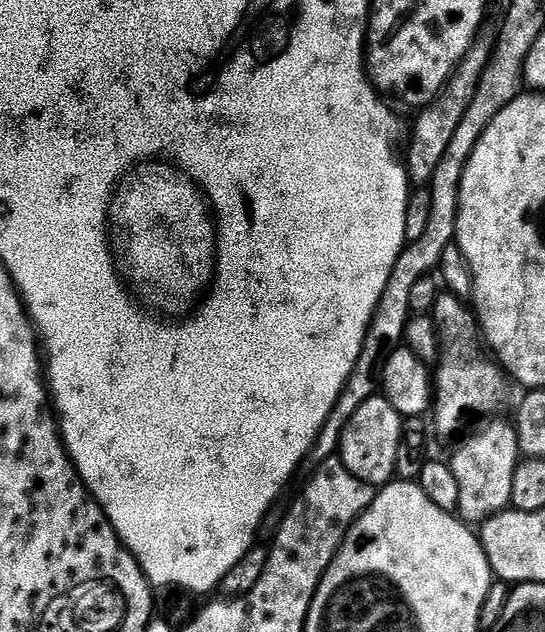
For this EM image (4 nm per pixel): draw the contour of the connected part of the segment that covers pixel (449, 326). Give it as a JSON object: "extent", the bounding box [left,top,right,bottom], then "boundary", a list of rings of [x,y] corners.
{"extent":[432,292,508,434],"boundary":[[[449,292],[439,293],[432,317],[441,342],[436,373],[432,378],[434,426],[442,434],[454,434],[473,414],[497,415],[494,413],[506,402],[508,378],[489,357],[481,358],[477,348],[470,343],[479,341],[480,327],[473,309],[463,299]]]}

